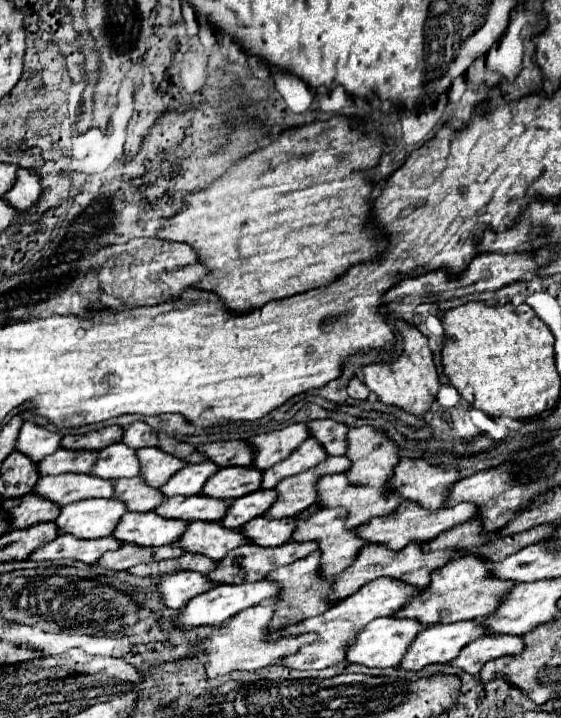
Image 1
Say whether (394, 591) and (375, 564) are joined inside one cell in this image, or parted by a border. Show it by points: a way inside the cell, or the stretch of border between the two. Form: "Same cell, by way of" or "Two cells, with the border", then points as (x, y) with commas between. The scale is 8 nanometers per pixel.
Two cells, with the border (341, 601), (357, 592), (368, 582), (383, 577), (407, 582), (409, 585), (417, 586), (422, 590)

